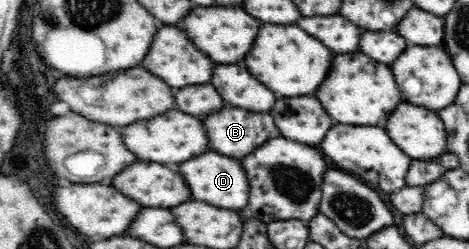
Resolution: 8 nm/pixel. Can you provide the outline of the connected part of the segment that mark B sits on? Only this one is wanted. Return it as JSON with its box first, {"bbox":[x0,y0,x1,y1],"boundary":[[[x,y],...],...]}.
{"bbox":[204,107,280,157],"boundary":[[[224,107],[222,111],[208,115],[204,119],[204,129],[206,129],[206,135],[208,135],[210,149],[216,151],[216,153],[228,155],[228,157],[244,157],[250,151],[254,151],[256,147],[260,147],[262,143],[266,143],[268,139],[280,137],[280,131],[274,125],[272,115],[252,113],[252,111],[244,111],[244,109],[236,109],[236,107],[234,109]]]}

